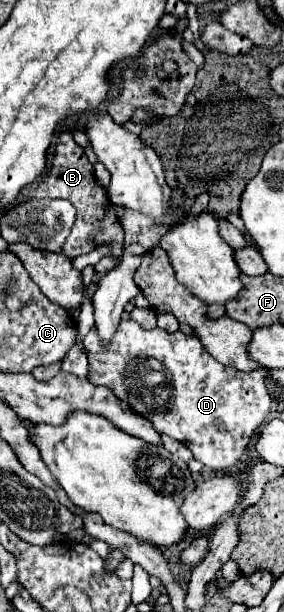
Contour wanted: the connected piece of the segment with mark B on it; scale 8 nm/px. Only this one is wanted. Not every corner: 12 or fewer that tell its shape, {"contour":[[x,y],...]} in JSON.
{"contour":[[59,135],[51,169],[29,197],[55,195],[77,209],[69,257],[110,244],[123,227],[83,147]]}

